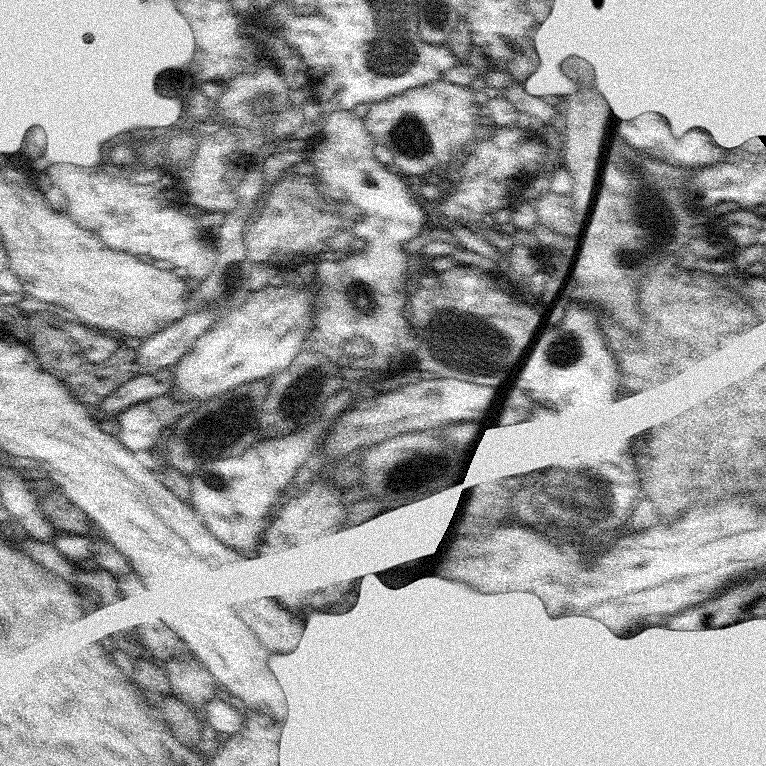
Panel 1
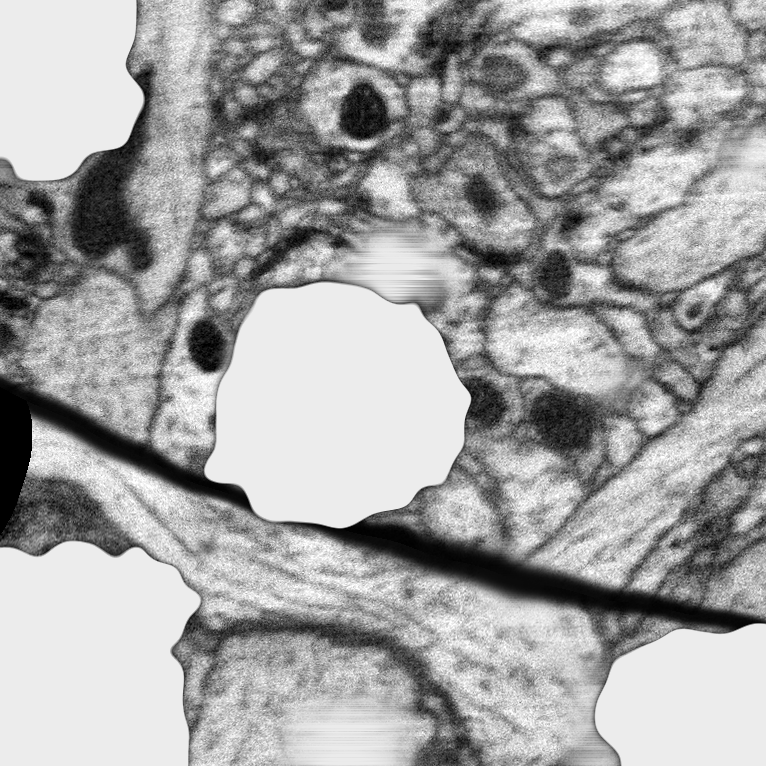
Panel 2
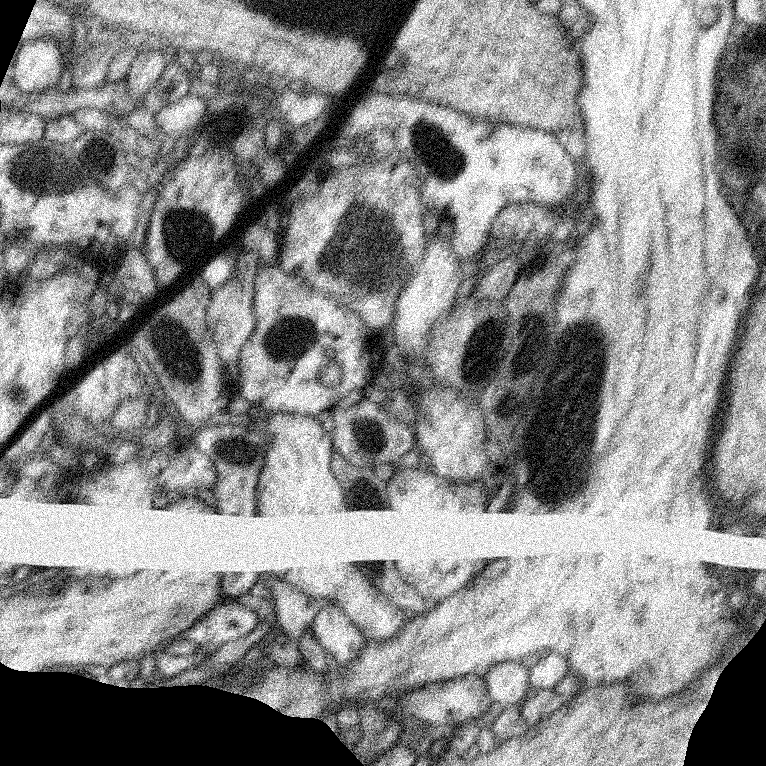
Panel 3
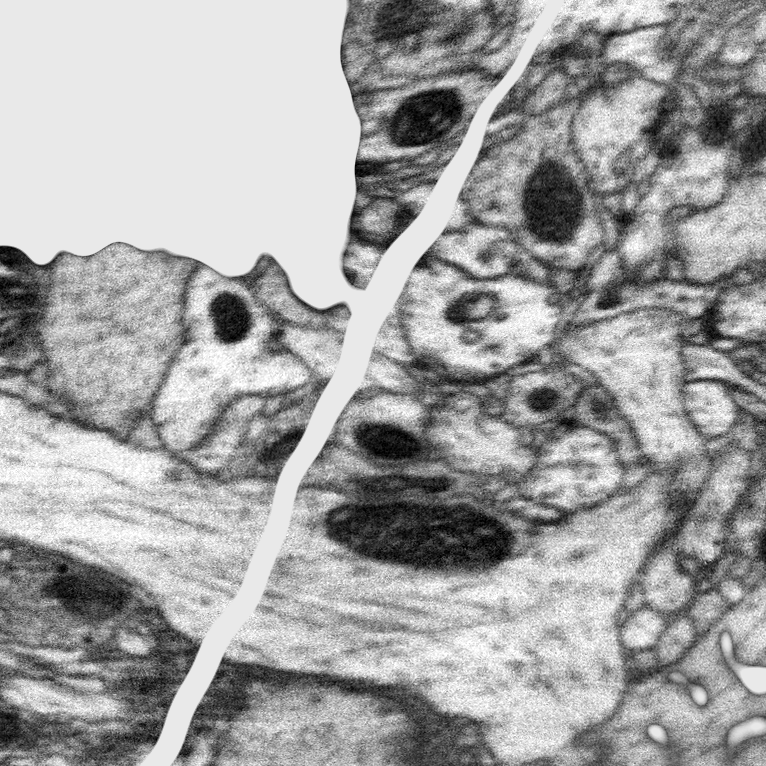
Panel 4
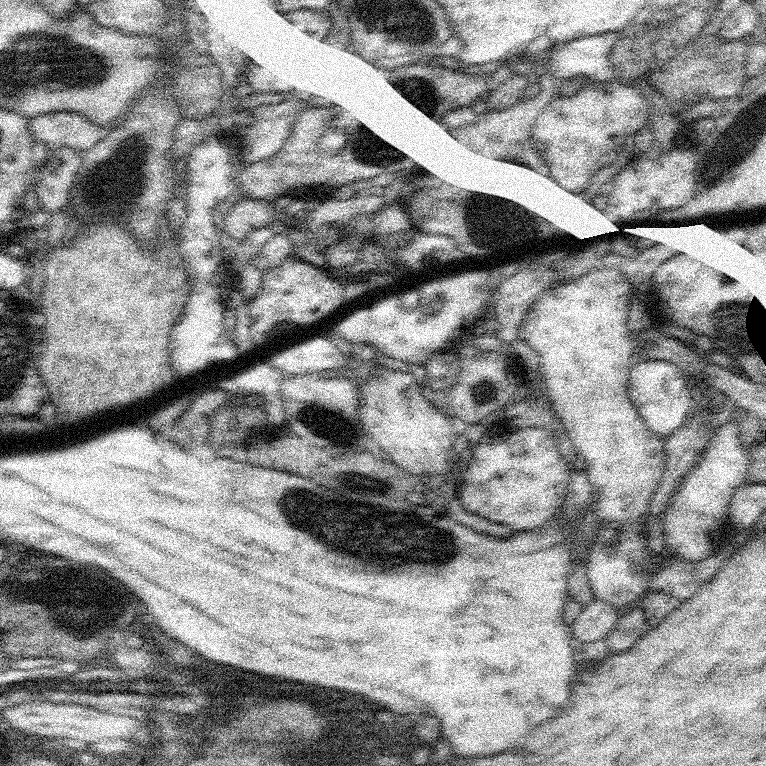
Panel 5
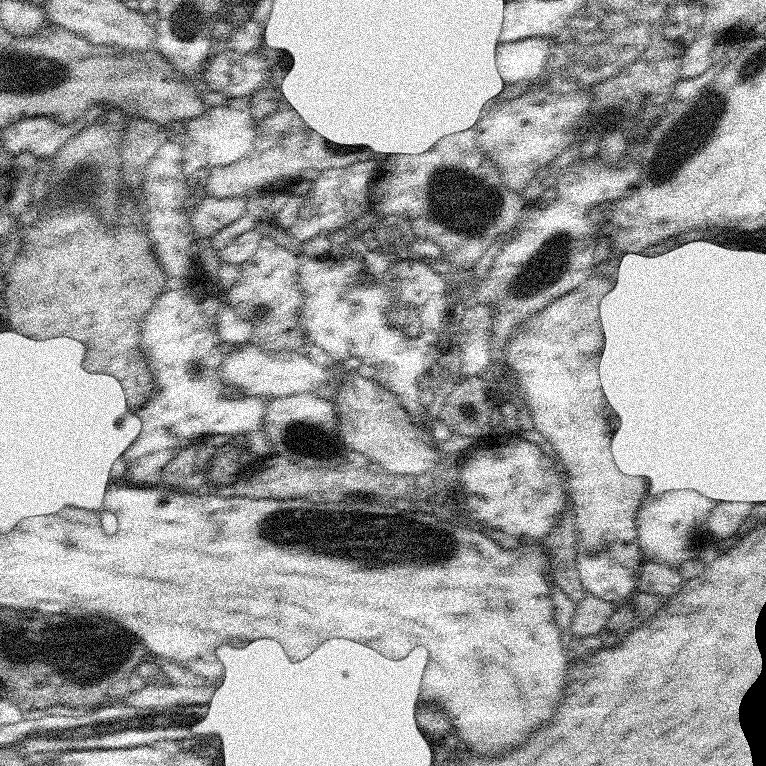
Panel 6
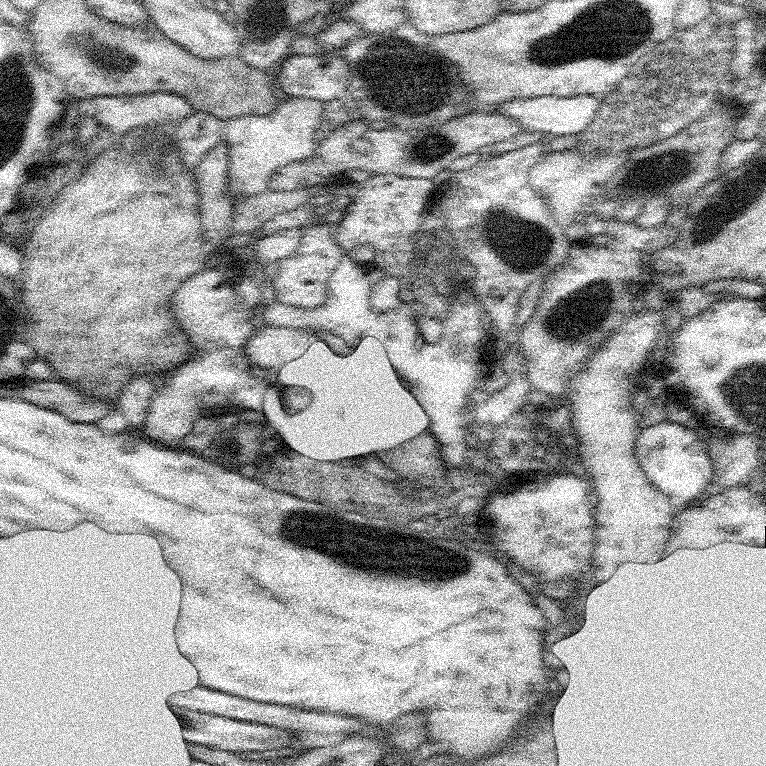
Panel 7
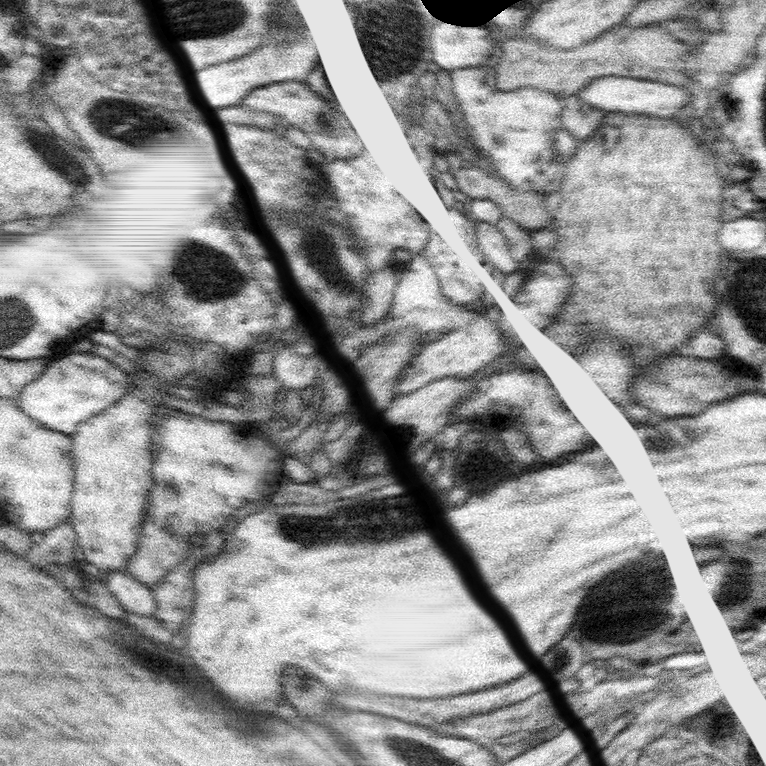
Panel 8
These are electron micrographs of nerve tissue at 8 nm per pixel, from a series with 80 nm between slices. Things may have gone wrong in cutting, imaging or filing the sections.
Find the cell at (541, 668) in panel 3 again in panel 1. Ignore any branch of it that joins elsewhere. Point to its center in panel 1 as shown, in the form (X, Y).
(224, 718)

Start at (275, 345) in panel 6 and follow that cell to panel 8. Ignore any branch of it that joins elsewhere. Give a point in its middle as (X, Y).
(463, 276)

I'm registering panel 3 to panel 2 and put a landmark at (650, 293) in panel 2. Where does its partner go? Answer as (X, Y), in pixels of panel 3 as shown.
(232, 583)

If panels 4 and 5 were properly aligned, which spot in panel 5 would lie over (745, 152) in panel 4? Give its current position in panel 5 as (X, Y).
(716, 155)

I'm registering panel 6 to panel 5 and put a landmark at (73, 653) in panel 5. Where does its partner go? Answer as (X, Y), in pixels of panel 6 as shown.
(79, 699)

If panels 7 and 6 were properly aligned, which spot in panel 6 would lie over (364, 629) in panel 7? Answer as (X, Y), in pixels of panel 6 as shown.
(361, 609)

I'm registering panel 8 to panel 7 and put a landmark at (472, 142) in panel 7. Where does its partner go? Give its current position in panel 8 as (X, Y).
(294, 112)

